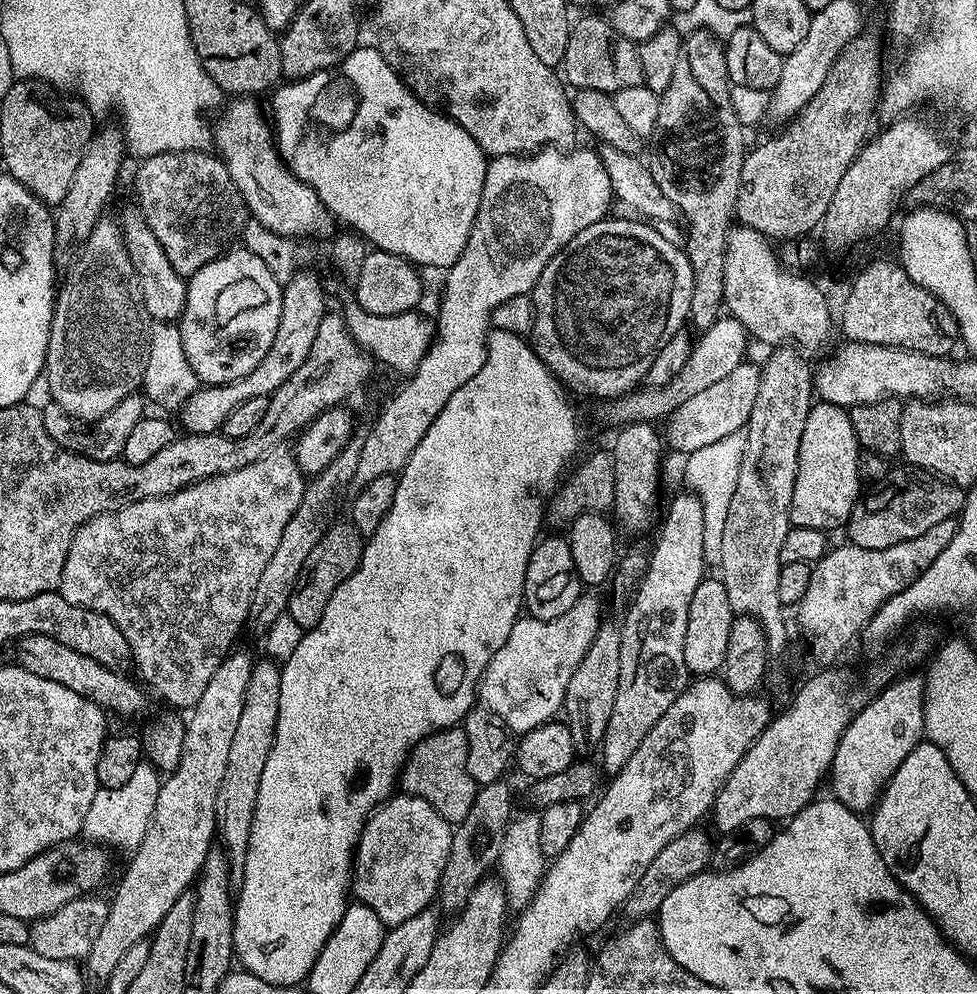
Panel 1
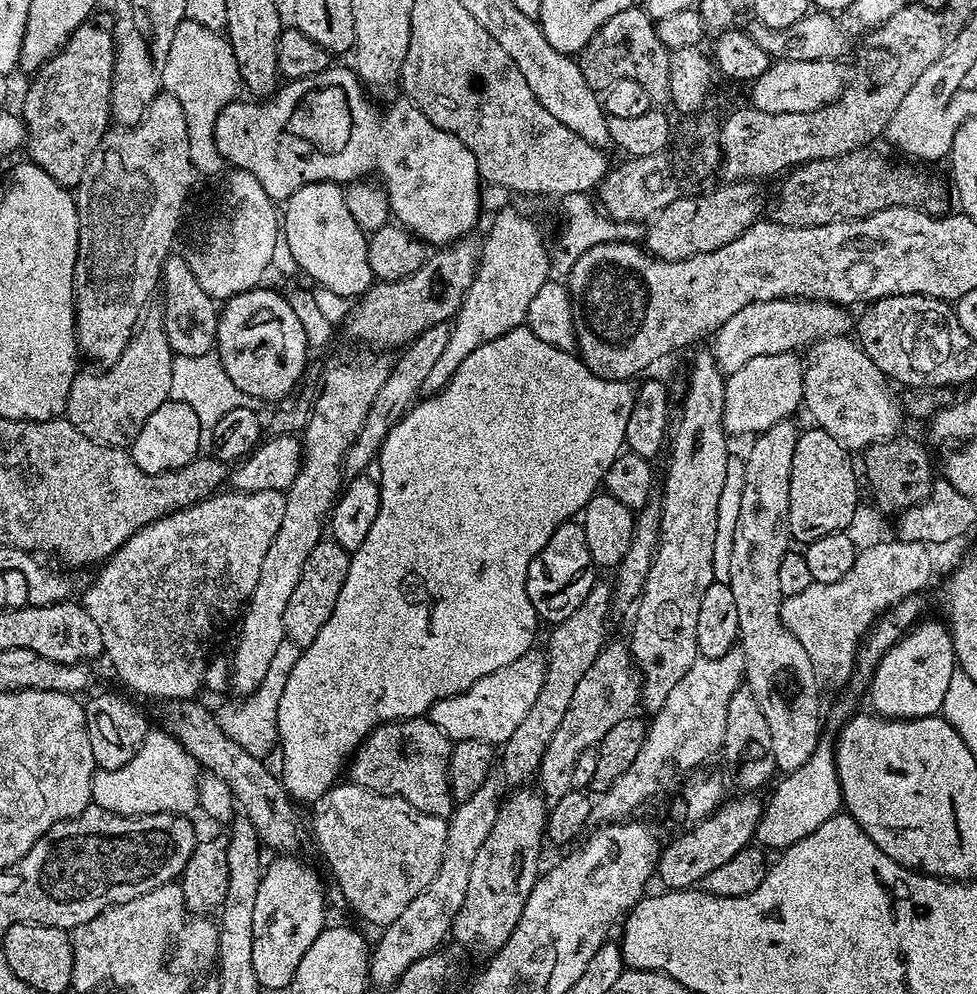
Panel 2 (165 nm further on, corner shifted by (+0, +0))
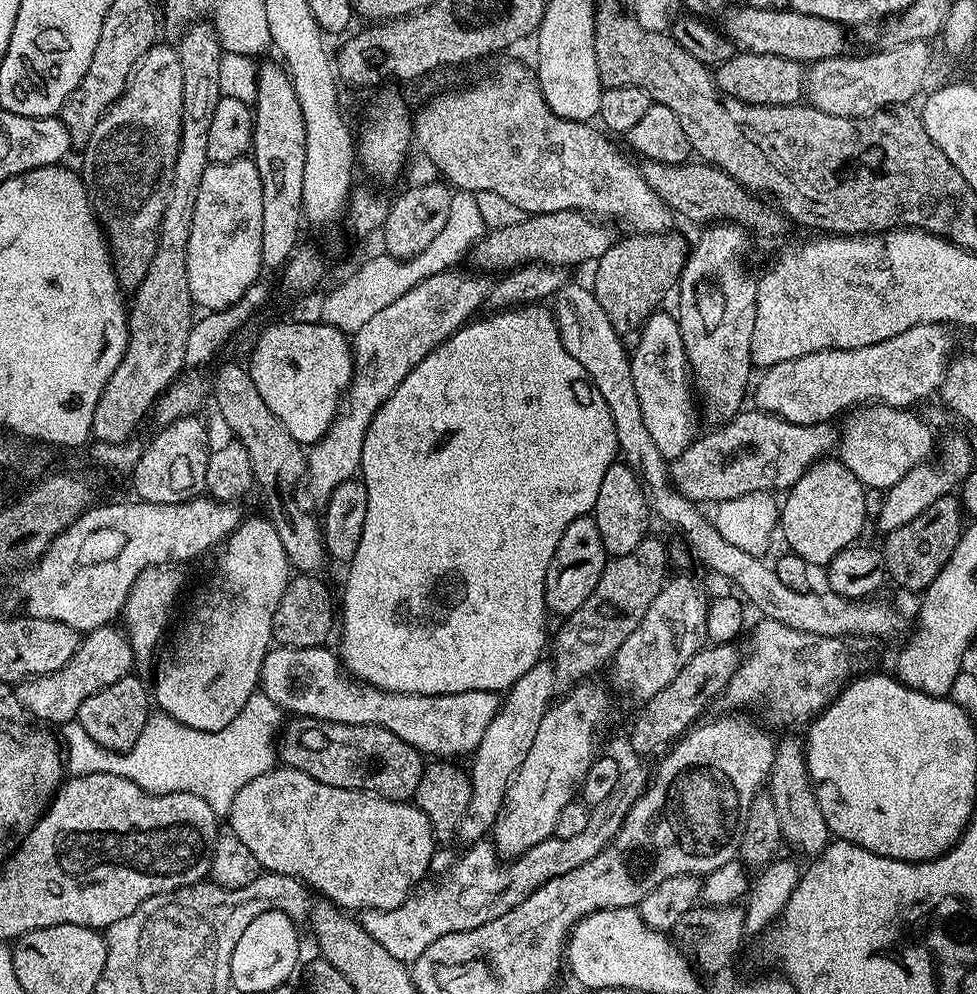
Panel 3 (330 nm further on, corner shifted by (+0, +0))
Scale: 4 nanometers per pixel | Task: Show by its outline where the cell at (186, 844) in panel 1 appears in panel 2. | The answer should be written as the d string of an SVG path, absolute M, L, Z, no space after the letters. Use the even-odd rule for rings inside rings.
M278 526L278 534L266 550L266 562L262 562L262 574L258 574L258 586L254 586L252 596L243 609L244 621L240 624L240 637L236 640L236 649L230 659L230 688L240 698L251 696L254 689L266 678L266 669L274 659L278 646L285 640L284 615L286 602L290 602L290 594L294 594L294 586L302 574L302 566L306 566L306 558L310 558L310 550L320 543L326 528L284 528Z

